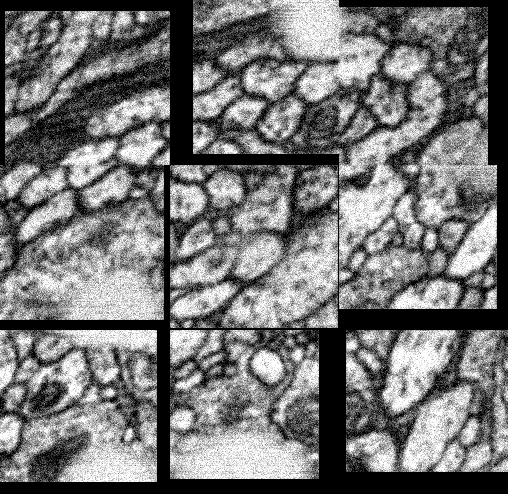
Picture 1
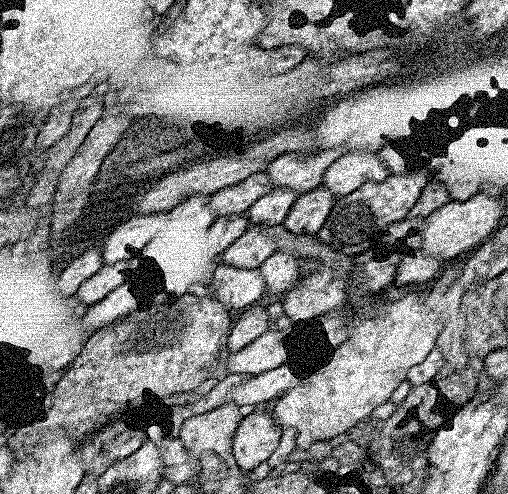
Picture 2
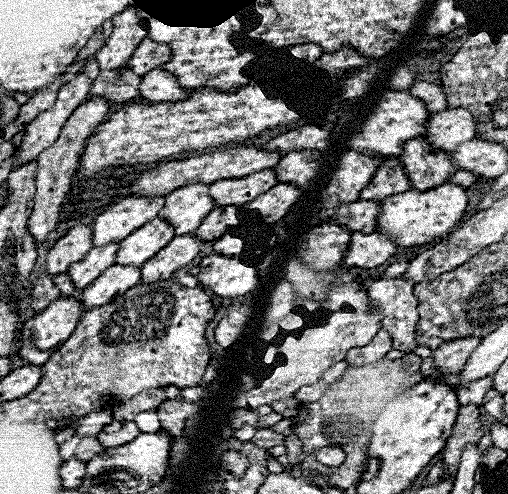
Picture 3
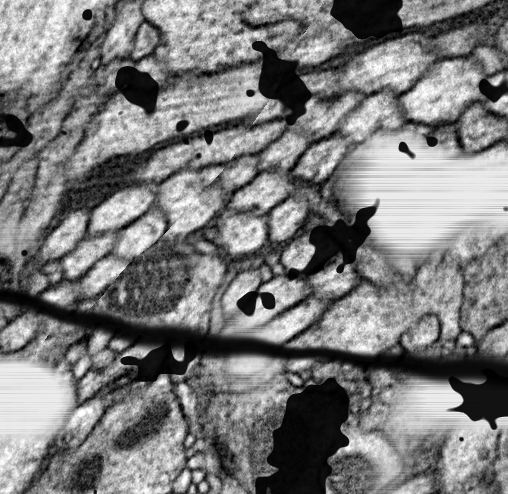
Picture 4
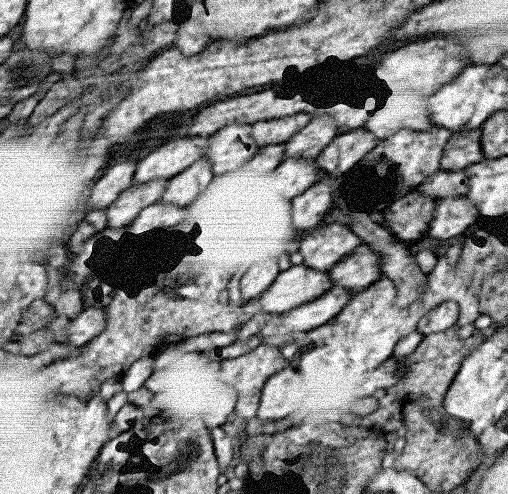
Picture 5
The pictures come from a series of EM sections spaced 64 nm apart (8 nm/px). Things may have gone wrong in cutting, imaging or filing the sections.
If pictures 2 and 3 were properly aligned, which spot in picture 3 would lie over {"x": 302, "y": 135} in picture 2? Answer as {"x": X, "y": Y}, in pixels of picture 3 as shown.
{"x": 309, "y": 137}

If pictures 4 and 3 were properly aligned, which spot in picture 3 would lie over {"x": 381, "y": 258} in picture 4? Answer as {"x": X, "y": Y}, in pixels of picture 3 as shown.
{"x": 324, "y": 280}

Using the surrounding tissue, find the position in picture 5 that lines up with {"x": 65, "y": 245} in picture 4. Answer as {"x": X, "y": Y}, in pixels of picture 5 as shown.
{"x": 108, "y": 197}

